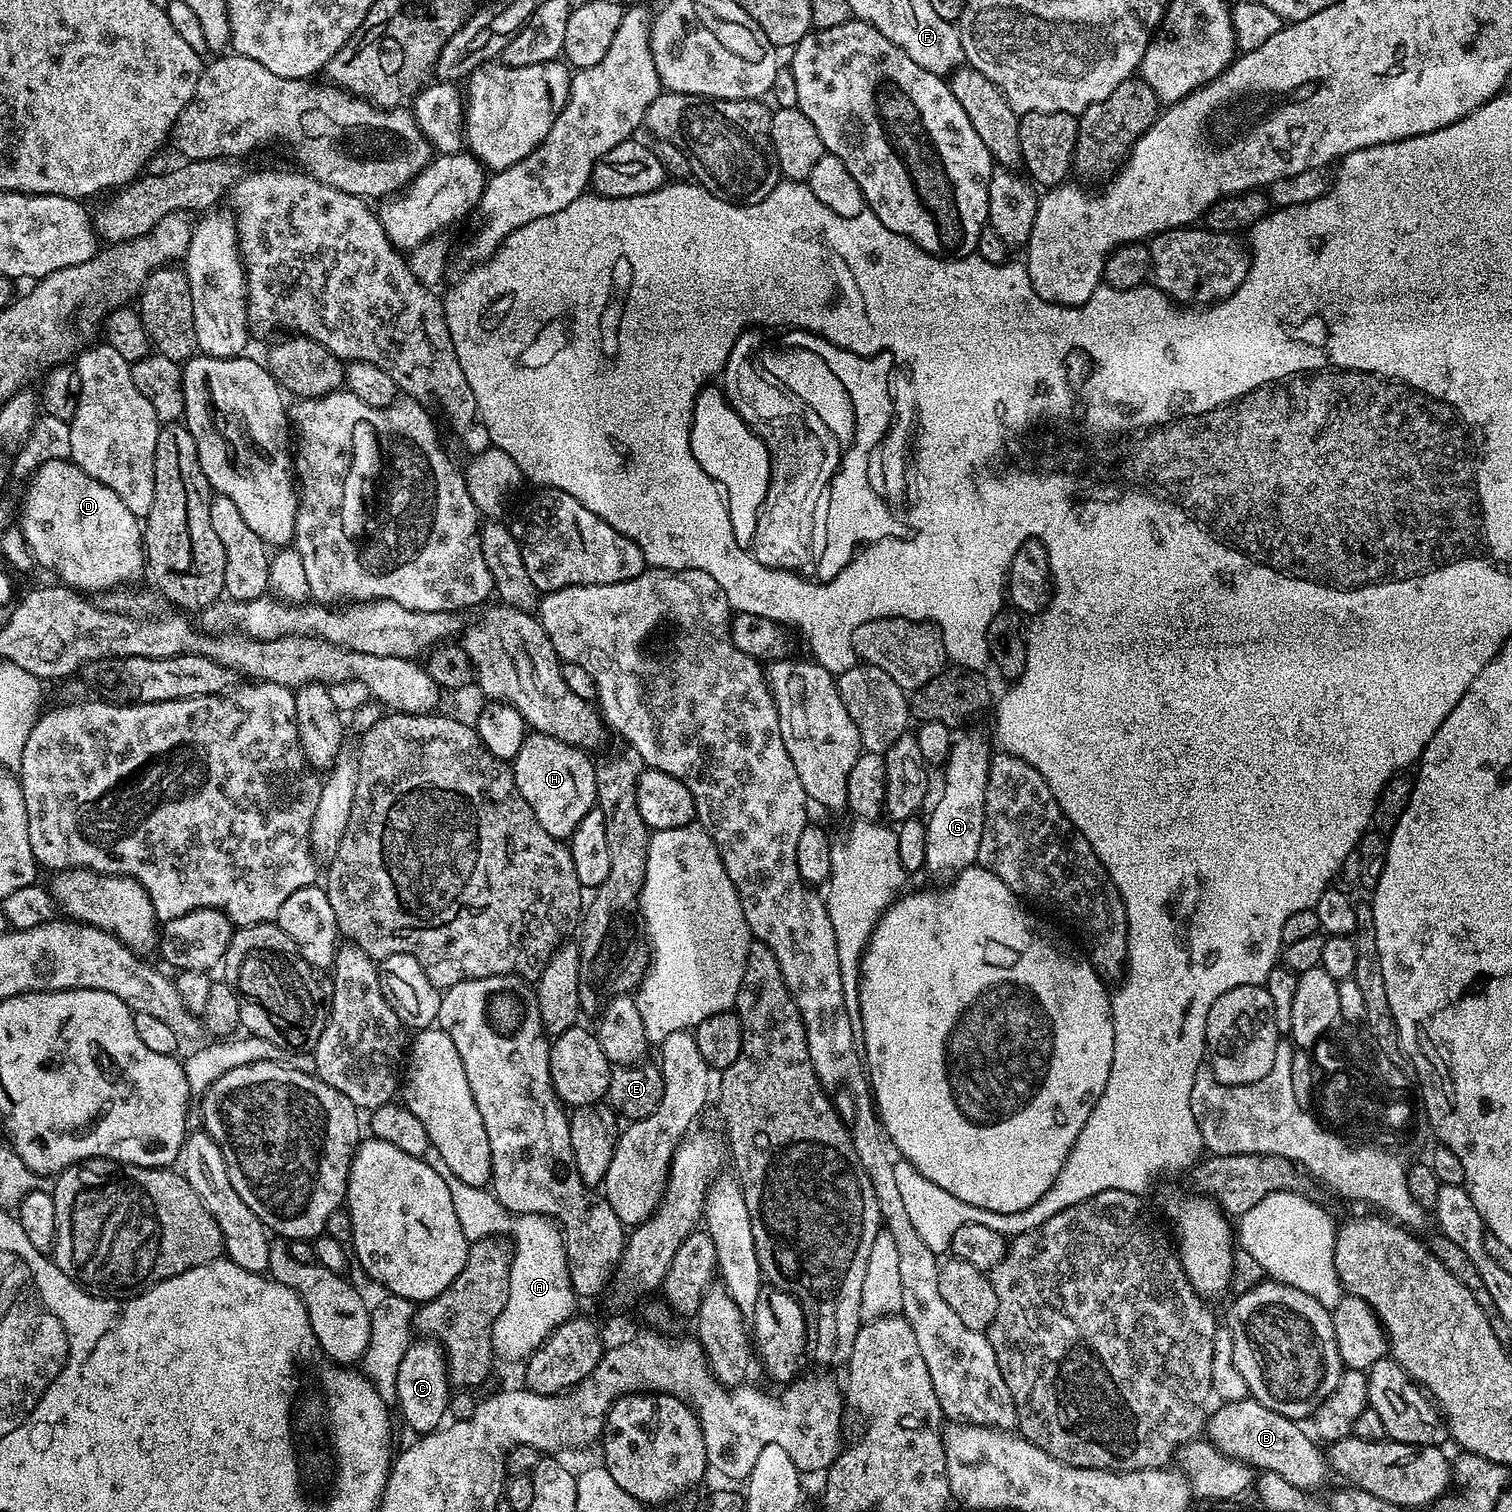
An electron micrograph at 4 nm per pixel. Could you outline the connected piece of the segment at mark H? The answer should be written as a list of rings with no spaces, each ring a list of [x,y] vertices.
[[[529,731],[524,737],[522,746],[518,750],[515,760],[510,767],[514,774],[514,782],[520,791],[520,797],[534,810],[534,818],[556,840],[567,841],[573,830],[586,818],[586,814],[596,804],[596,764],[589,753],[583,748],[576,748],[573,744],[562,742],[550,734]]]

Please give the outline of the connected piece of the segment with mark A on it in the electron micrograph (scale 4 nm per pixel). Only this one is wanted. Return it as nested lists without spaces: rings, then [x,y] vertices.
[[[428,1147],[422,1157],[430,1167],[446,1182],[450,1198],[454,1202],[454,1214],[458,1214],[458,1226],[470,1242],[489,1238],[512,1236],[510,1266],[510,1294],[506,1302],[514,1308],[524,1308],[532,1314],[532,1332],[540,1332],[546,1339],[553,1330],[562,1326],[576,1311],[578,1297],[568,1277],[568,1259],[564,1243],[560,1237],[560,1225],[551,1216],[540,1216],[537,1212],[513,1214],[496,1199],[495,1192],[487,1187],[475,1188],[466,1185],[446,1166],[445,1159],[434,1147]]]

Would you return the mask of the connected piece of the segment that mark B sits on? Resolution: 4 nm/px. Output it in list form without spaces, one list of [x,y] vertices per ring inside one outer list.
[[[1251,1398],[1240,1400],[1236,1404],[1221,1403],[1219,1407],[1206,1420],[1207,1439],[1218,1450],[1255,1469],[1282,1474],[1282,1478],[1286,1478],[1286,1482],[1295,1488],[1311,1490],[1320,1488],[1327,1482],[1328,1476],[1330,1477],[1328,1457],[1322,1448],[1320,1452],[1321,1445],[1300,1429],[1303,1427],[1297,1421],[1286,1418]]]

